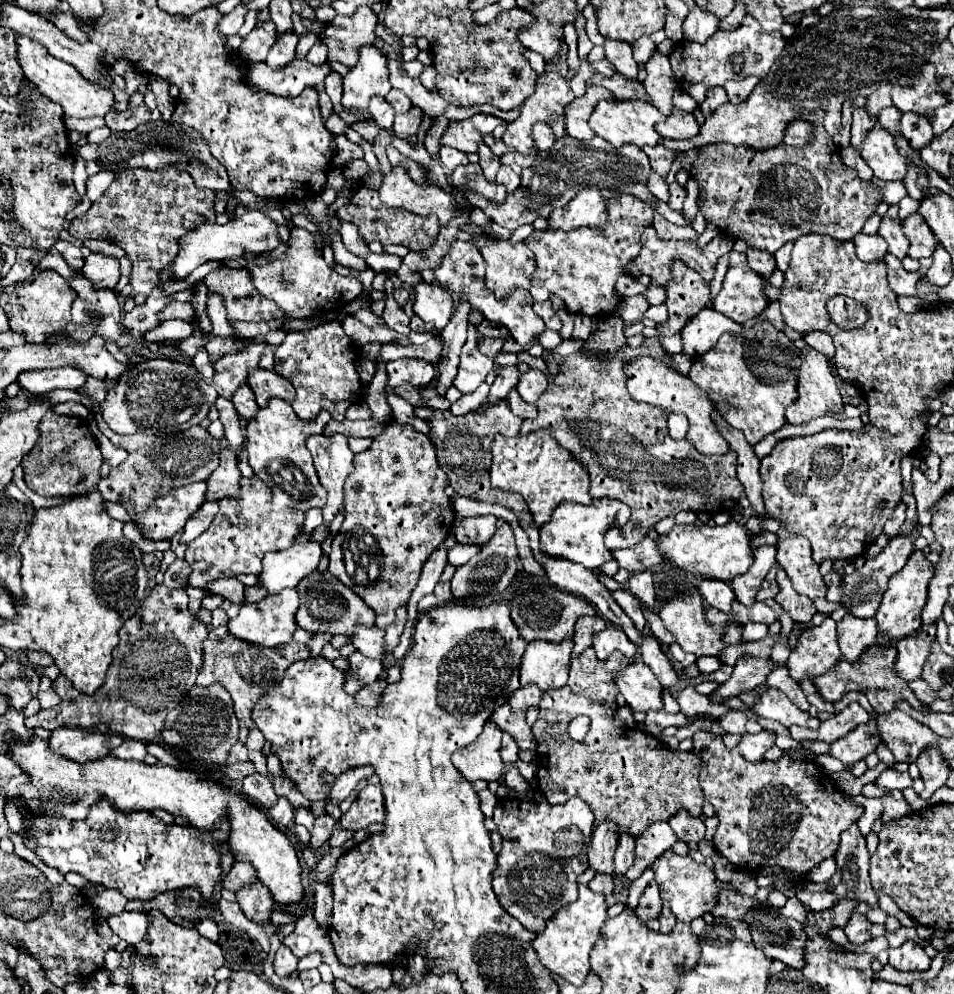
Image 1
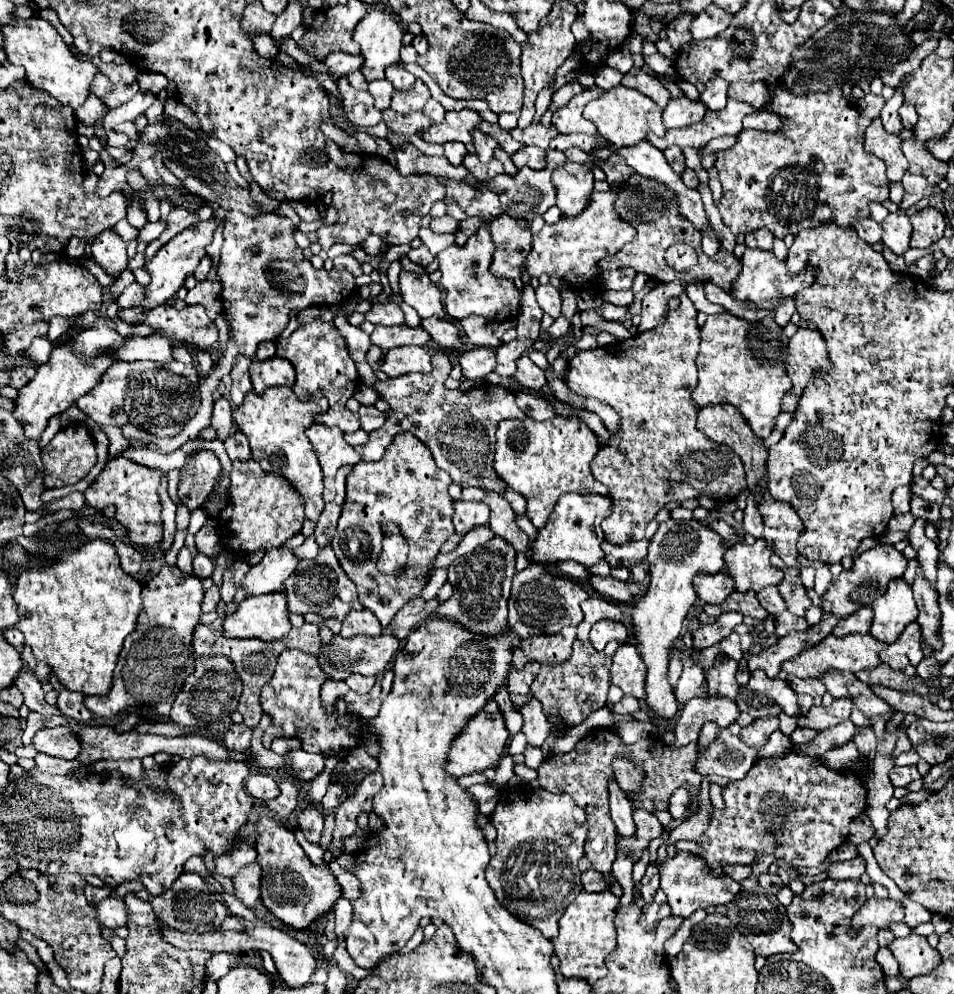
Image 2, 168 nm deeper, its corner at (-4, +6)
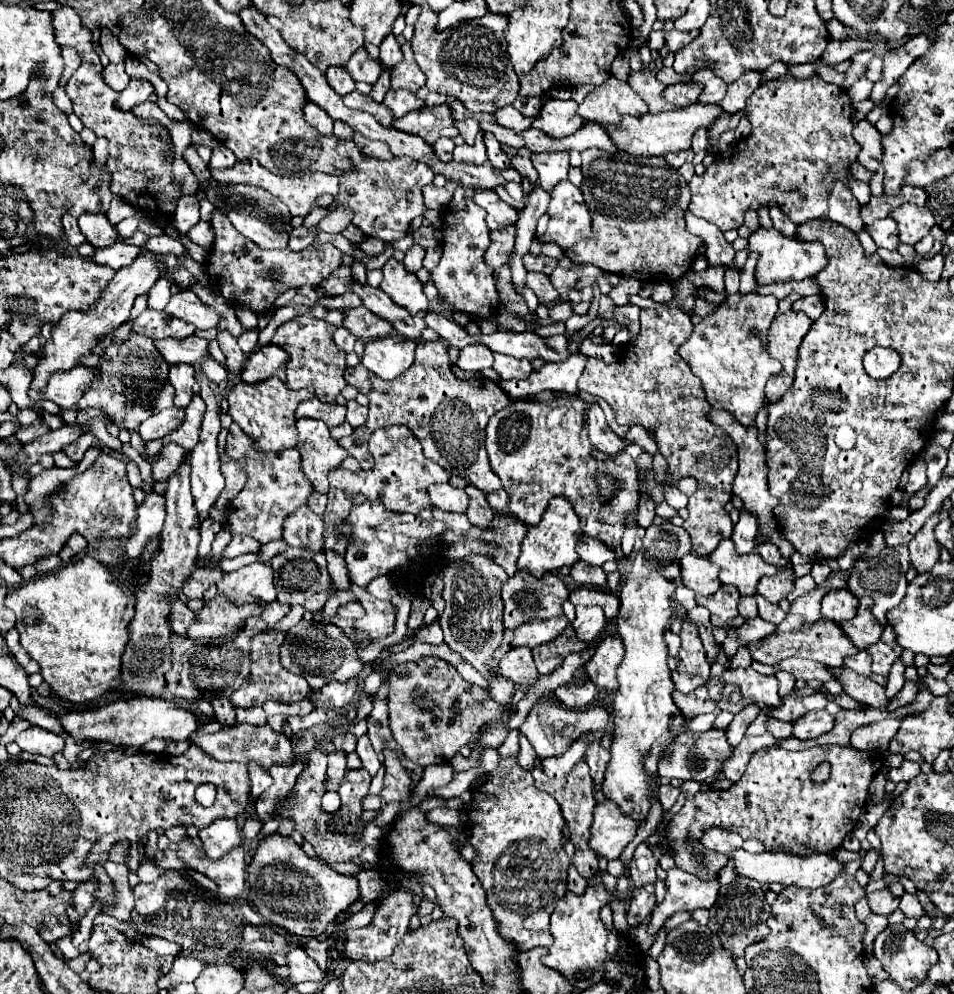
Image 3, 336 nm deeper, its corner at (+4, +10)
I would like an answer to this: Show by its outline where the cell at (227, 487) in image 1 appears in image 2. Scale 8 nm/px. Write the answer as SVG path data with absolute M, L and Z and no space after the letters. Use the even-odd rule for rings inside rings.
M199 450L193 454L191 462L181 468L177 496L189 508L195 510L209 496L217 474L221 472L221 462L211 450Z

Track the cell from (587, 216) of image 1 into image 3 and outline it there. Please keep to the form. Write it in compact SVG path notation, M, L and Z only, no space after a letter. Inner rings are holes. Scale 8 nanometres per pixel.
M547 152L547 154L533 154L533 166L539 172L539 180L537 184L547 190L553 192L553 188L561 182L567 180L569 176L569 152Z

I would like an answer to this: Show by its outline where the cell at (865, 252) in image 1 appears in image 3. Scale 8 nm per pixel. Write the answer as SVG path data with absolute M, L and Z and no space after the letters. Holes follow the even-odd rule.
M837 184L837 188L833 188L833 196L829 196L829 218L851 228L853 232L859 232L863 230L863 220L859 212L861 204L851 194L851 190L841 188L841 184Z

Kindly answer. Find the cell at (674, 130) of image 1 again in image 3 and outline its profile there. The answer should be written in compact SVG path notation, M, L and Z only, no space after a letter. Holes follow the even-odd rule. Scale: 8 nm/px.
M685 82L685 84L667 86L665 92L663 92L663 100L669 102L669 104L675 104L679 108L683 108L683 106L689 106L689 104L697 102L699 94L701 94L701 86L699 84Z

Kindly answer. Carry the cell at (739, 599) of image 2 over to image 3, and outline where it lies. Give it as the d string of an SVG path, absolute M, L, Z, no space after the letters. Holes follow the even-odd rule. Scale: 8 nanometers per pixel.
M721 586L713 596L707 596L707 598L697 596L697 604L709 608L713 628L721 628L721 626L727 626L731 618L739 616L739 608L737 608L739 598L741 594L737 592L737 588Z

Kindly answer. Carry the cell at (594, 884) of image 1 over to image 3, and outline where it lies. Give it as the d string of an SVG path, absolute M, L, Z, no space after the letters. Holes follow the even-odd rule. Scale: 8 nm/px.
M571 864L569 866L569 890L575 894L583 894L587 888L587 880L577 872L577 868Z

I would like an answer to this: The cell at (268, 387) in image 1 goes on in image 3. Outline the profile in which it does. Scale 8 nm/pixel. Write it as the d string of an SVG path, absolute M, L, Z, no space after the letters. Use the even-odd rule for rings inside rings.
M275 344L259 346L249 356L249 360L241 372L241 380L247 384L257 384L257 382L263 382L271 376L285 380L285 372L283 372L285 364L287 364L287 356L281 348L277 348Z

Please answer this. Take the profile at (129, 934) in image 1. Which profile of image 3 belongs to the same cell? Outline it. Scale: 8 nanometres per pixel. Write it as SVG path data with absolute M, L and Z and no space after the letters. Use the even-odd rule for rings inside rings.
M89 880L89 882L83 882L75 892L73 892L73 906L75 910L85 916L87 910L93 906L95 902L95 892L97 892L97 880Z

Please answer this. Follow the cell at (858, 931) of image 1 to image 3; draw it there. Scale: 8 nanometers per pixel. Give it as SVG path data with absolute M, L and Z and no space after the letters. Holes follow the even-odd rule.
M879 890L879 892L871 892L867 894L867 900L869 900L869 906L875 914L881 914L881 916L889 916L893 910L897 910L899 906L899 898L891 896L889 890Z

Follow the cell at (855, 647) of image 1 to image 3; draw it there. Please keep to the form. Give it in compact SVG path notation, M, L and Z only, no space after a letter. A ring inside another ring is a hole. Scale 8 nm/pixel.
M849 590L829 592L829 596L825 596L825 600L821 602L823 618L837 620L837 622L853 620L857 614L857 608L859 608L859 600Z

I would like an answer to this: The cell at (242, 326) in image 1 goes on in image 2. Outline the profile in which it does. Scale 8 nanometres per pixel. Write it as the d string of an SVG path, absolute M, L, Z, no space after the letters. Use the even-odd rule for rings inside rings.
M227 212L223 218L223 236L225 242L221 248L221 262L217 266L217 274L223 284L223 312L233 326L233 340L239 354L251 360L255 360L259 342L273 340L283 332L291 310L299 312L307 306L339 304L355 290L353 276L347 270L313 268L293 240L289 218L279 214L249 218L243 212Z

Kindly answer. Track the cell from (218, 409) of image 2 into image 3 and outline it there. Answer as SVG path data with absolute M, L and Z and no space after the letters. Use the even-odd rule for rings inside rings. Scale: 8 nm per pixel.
M209 388L201 390L201 398L207 404L207 412L201 424L201 436L199 444L191 450L191 494L195 500L197 512L209 510L219 492L225 486L225 480L221 476L221 462L217 452L217 436L221 430L219 424L219 408L215 402L215 396L207 396L205 392L211 392Z

